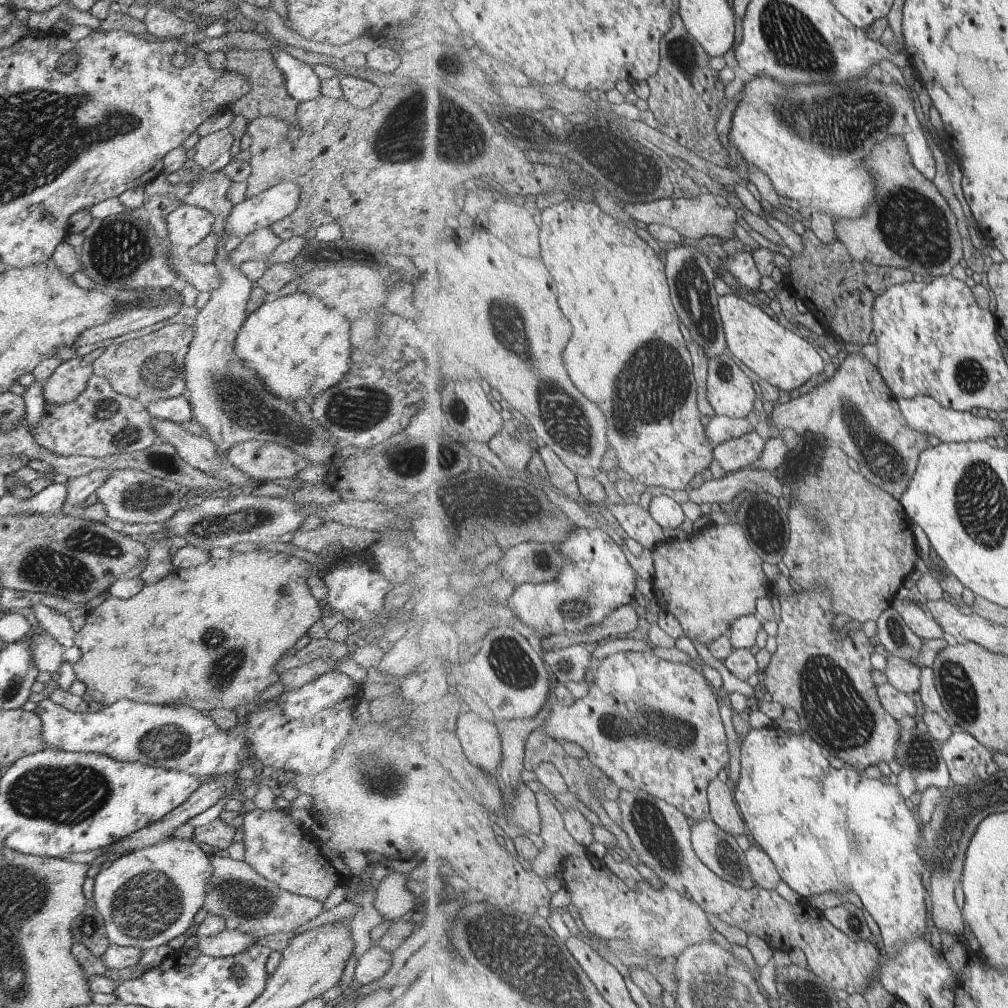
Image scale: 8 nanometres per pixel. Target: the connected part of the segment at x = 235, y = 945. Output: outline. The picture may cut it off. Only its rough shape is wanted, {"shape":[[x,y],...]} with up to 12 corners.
{"shape":[[239,930],[197,937],[201,955],[228,957],[260,942]]}

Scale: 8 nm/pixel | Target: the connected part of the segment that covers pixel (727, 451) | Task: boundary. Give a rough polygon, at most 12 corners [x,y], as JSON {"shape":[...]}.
{"shape":[[753,430],[713,449],[725,474],[753,466],[767,443]]}

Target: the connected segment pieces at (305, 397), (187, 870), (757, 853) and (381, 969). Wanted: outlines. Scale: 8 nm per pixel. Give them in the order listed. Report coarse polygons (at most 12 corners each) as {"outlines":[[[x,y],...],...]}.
{"outlines":[[[304,292],[245,318],[234,354],[265,392],[313,402],[351,326]],[[192,838],[121,855],[88,898],[110,944],[152,949],[202,906]],[[757,845],[746,864],[758,889],[784,882],[773,859]],[[372,944],[357,960],[353,980],[361,985],[390,970],[392,956]]]}

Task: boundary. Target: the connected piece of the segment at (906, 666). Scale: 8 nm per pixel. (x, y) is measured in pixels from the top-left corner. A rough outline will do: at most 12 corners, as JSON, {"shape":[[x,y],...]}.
{"shape":[[890,656],[883,673],[910,697],[921,688],[921,667]]}

